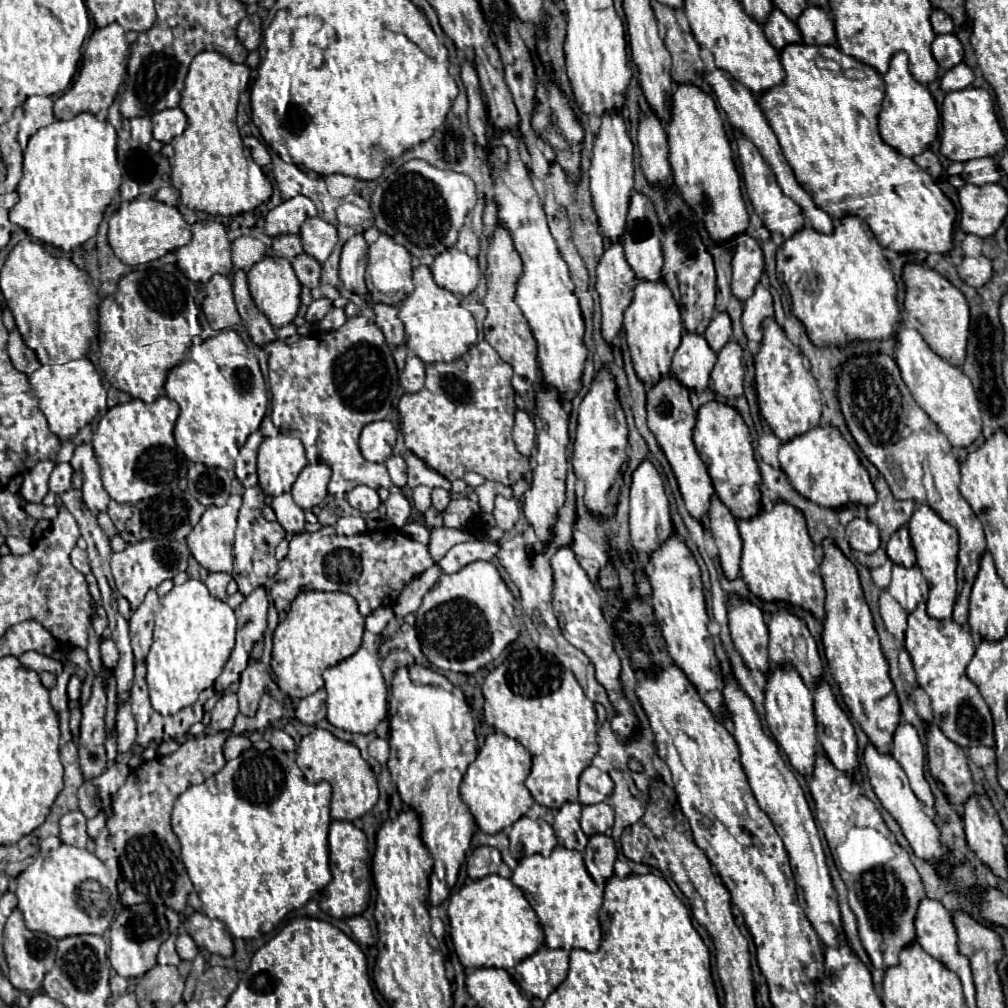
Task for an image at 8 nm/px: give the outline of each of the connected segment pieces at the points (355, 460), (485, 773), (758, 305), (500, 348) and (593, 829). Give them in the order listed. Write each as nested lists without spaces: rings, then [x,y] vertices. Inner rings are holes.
[[[358,315],[358,317],[350,317],[340,329],[336,331],[326,331],[326,333],[320,333],[318,337],[306,337],[306,335],[292,335],[288,339],[276,339],[272,343],[268,343],[264,347],[268,355],[268,377],[267,383],[270,391],[270,418],[274,421],[274,425],[282,431],[282,433],[290,433],[294,437],[298,437],[302,443],[304,443],[304,449],[306,457],[309,463],[323,462],[332,469],[332,479],[328,483],[328,493],[330,495],[346,495],[354,485],[358,485],[354,479],[362,479],[362,485],[368,485],[372,489],[378,489],[378,487],[390,487],[390,477],[388,477],[388,471],[384,465],[378,465],[378,463],[368,463],[362,455],[360,455],[360,449],[358,449],[358,437],[360,437],[360,431],[364,429],[364,425],[372,423],[372,421],[378,421],[378,419],[386,419],[390,417],[390,411],[394,409],[394,403],[396,403],[396,395],[398,395],[398,371],[396,371],[396,363],[392,359],[392,351],[390,347],[386,349],[386,341],[384,341],[384,335],[380,331],[380,327],[376,323],[370,323],[366,317]]]
[[[492,733],[486,737],[484,747],[478,751],[476,761],[470,763],[460,785],[460,797],[474,815],[480,831],[490,835],[500,833],[526,815],[526,811],[534,805],[534,799],[524,785],[530,775],[530,765],[532,755],[516,739],[510,739],[504,733]]]
[[[758,283],[754,289],[754,295],[746,299],[744,311],[742,311],[742,329],[750,341],[762,341],[762,329],[760,323],[764,317],[772,317],[774,307],[772,307],[772,295],[766,289],[766,285]]]
[[[498,225],[494,231],[494,237],[490,239],[490,249],[488,249],[488,269],[484,273],[488,293],[484,297],[484,307],[488,309],[488,317],[484,321],[484,337],[486,341],[498,351],[500,359],[510,363],[514,369],[512,377],[512,387],[516,395],[524,397],[536,383],[540,367],[538,367],[538,357],[536,357],[536,339],[532,337],[530,325],[526,317],[522,315],[520,307],[514,303],[514,293],[516,293],[516,281],[522,275],[522,259],[518,251],[514,249],[514,243],[508,235],[508,231]]]
[[[608,803],[586,805],[586,807],[582,807],[580,825],[588,837],[596,835],[596,833],[606,833],[614,825],[614,811]]]

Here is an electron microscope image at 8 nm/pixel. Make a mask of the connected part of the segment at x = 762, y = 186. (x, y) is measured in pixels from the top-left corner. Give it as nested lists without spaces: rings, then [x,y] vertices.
[[[738,137],[738,153],[740,153],[740,165],[742,165],[742,175],[744,175],[744,185],[746,185],[746,193],[748,199],[756,211],[756,215],[762,219],[764,227],[770,233],[780,233],[784,239],[792,237],[796,231],[800,231],[806,225],[806,219],[800,211],[800,207],[782,193],[782,189],[778,187],[772,169],[766,165],[766,161],[762,159],[760,151],[754,147],[754,143],[750,143],[746,137]]]

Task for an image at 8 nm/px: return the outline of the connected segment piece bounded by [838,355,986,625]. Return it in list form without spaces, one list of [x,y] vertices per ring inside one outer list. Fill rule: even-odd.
[[[868,355],[868,357],[854,357],[842,367],[842,375],[838,381],[838,395],[840,395],[840,407],[846,419],[846,425],[856,439],[862,453],[868,457],[870,463],[876,465],[876,469],[884,475],[886,483],[892,489],[892,495],[896,499],[912,499],[918,503],[930,505],[938,517],[942,517],[946,523],[958,529],[960,533],[960,553],[958,553],[958,599],[954,605],[952,619],[958,625],[968,623],[968,597],[980,567],[980,559],[986,553],[986,537],[980,519],[974,515],[968,501],[962,497],[958,485],[960,485],[960,471],[958,461],[952,453],[952,445],[946,439],[946,435],[936,427],[936,423],[916,405],[912,399],[908,387],[904,385],[900,377],[900,369],[896,361],[888,355]]]

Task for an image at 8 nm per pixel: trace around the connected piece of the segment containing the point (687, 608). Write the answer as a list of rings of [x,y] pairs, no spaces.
[[[672,533],[652,555],[650,561],[654,565],[650,573],[650,585],[652,585],[652,605],[654,613],[658,615],[658,623],[662,627],[662,635],[666,639],[666,647],[670,651],[670,657],[686,677],[698,687],[698,693],[702,695],[702,701],[716,713],[720,719],[726,719],[722,715],[722,703],[718,703],[718,687],[722,687],[722,675],[718,675],[718,659],[714,653],[714,641],[712,635],[706,629],[708,613],[702,593],[702,581],[700,581],[700,567],[690,553],[688,545],[678,533]]]

